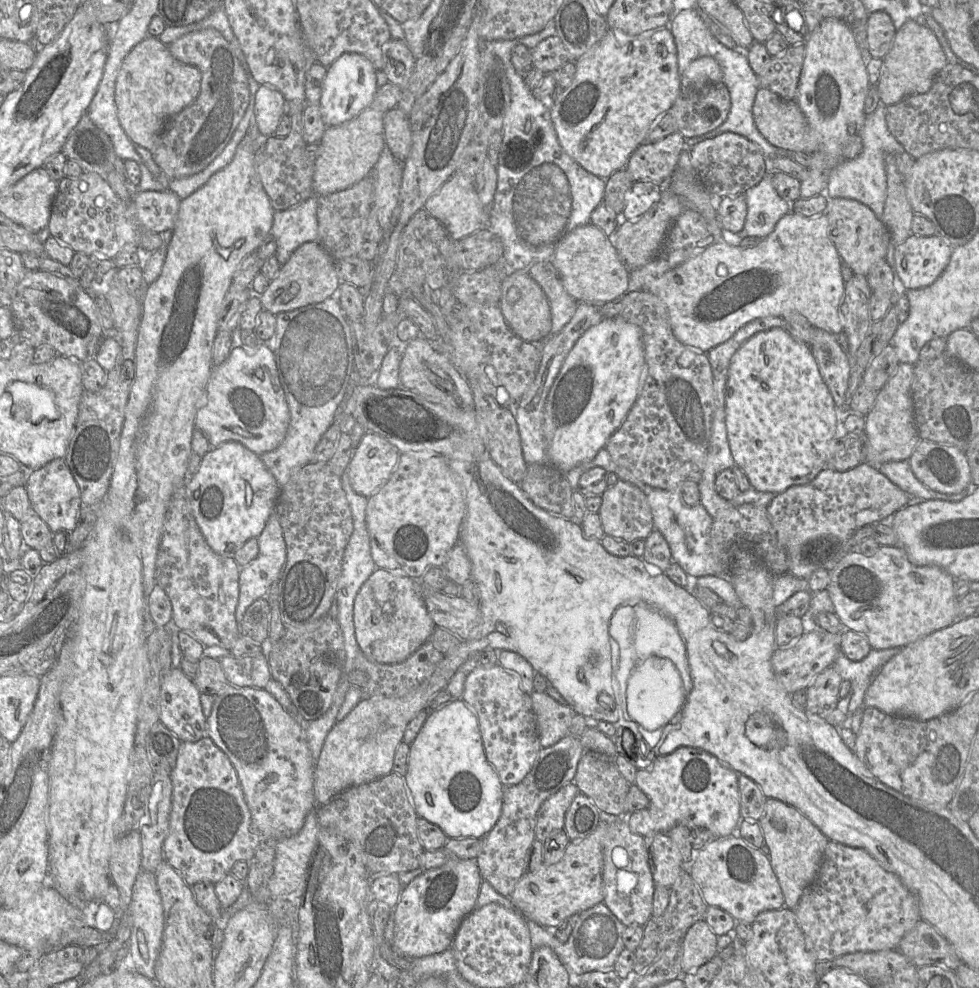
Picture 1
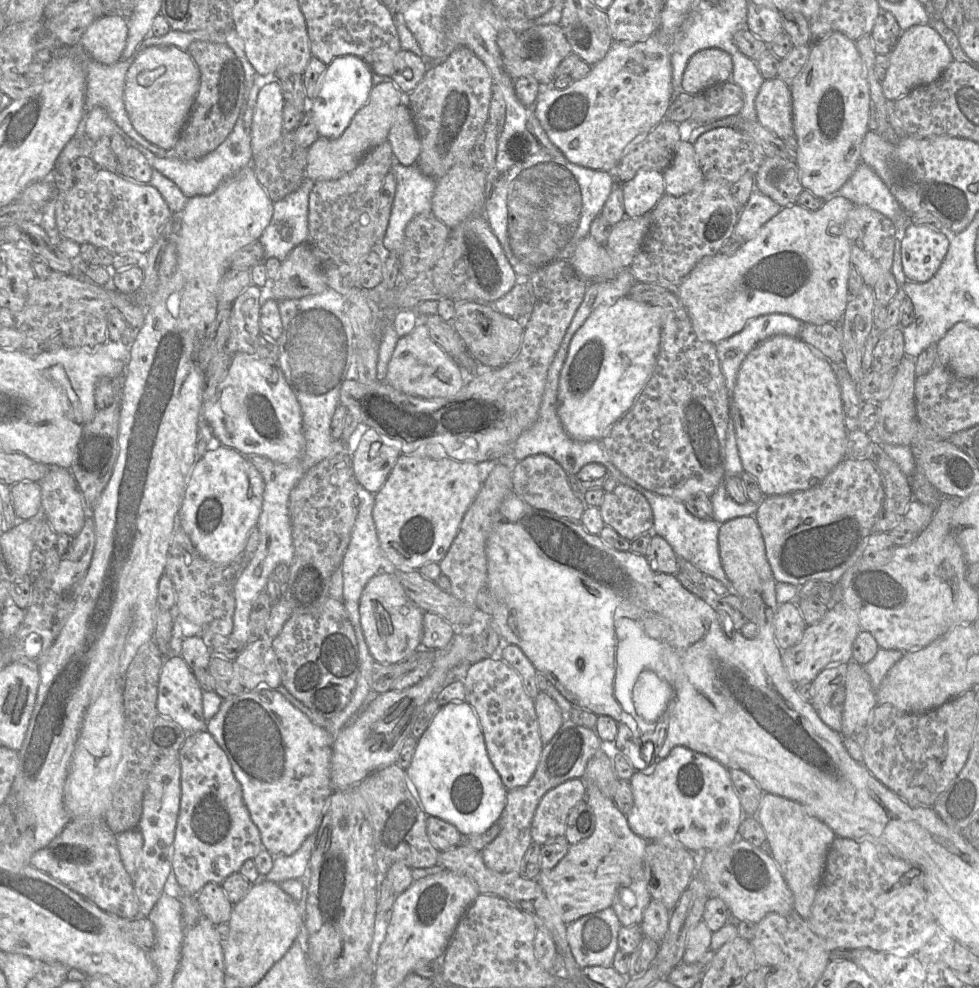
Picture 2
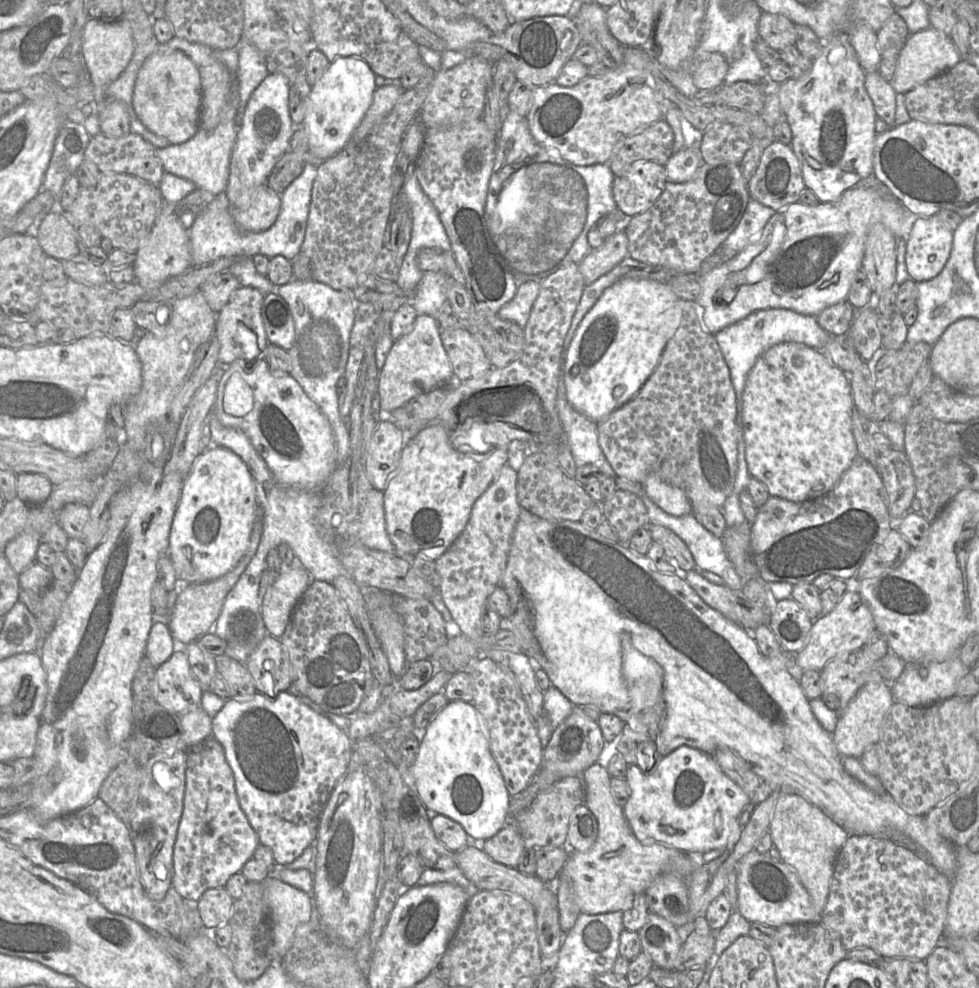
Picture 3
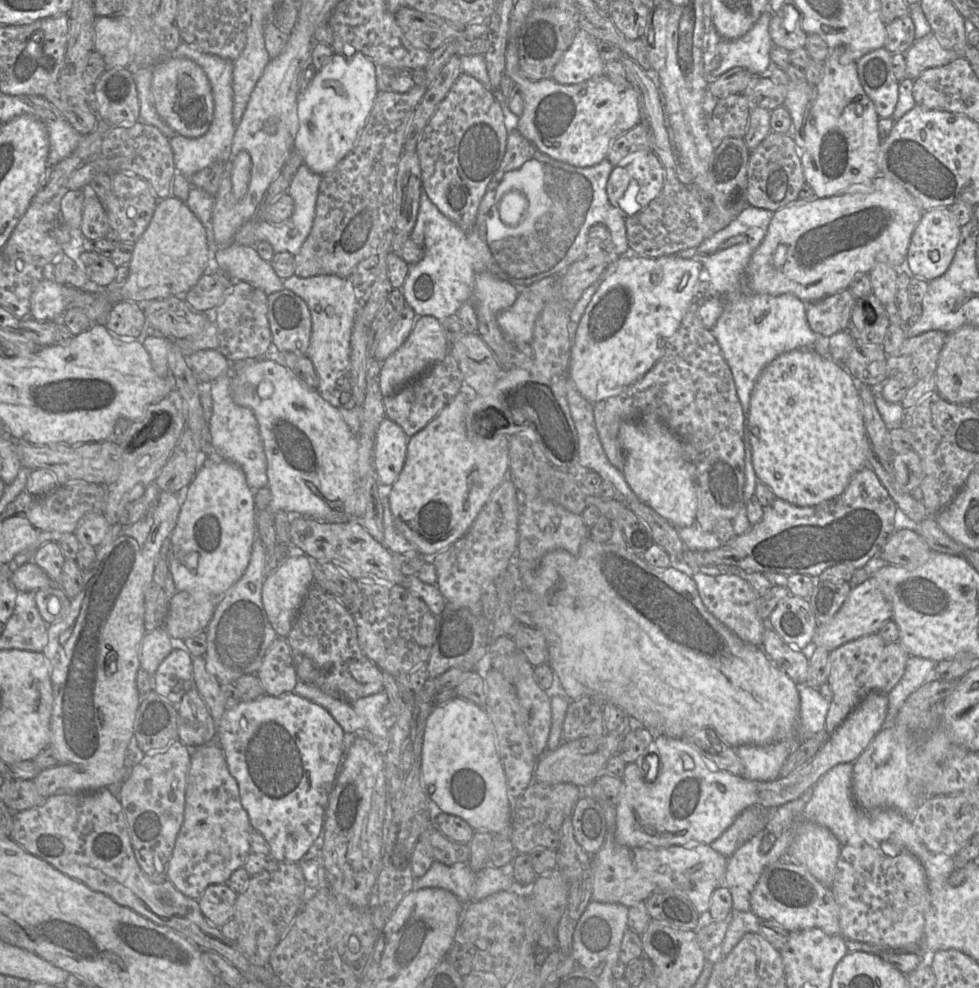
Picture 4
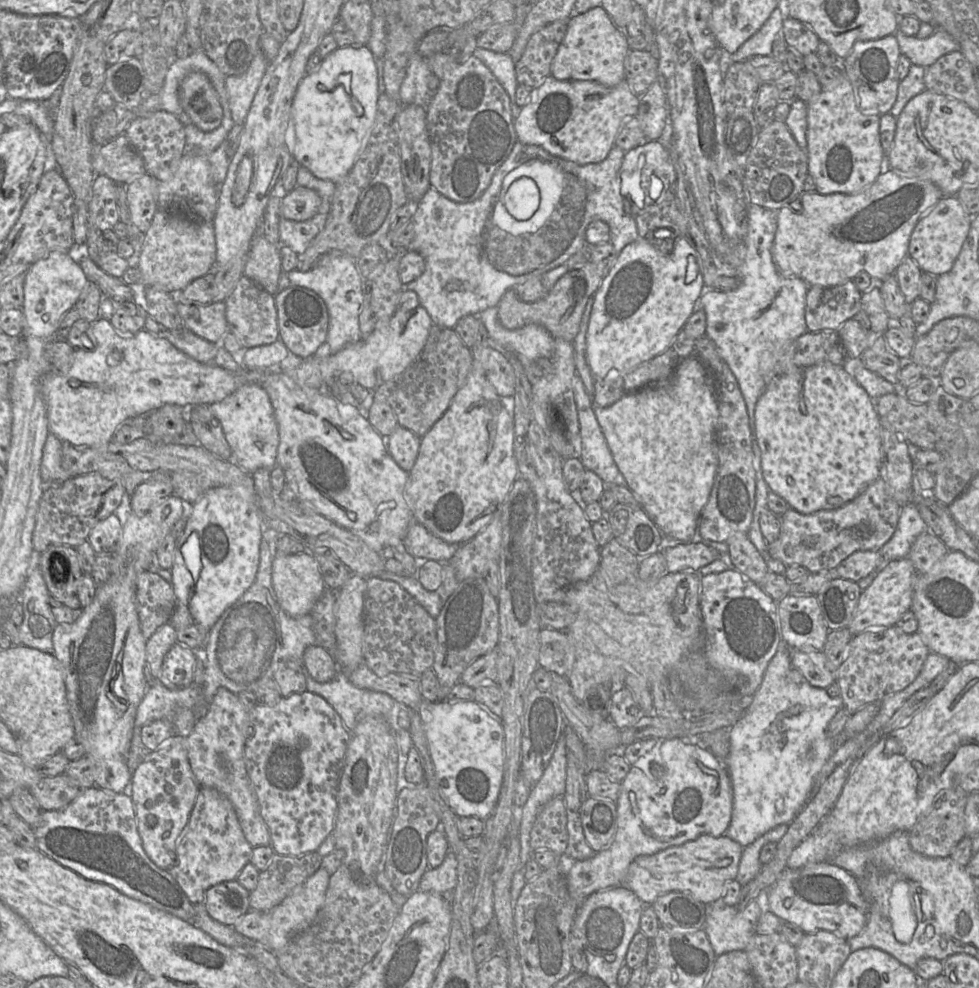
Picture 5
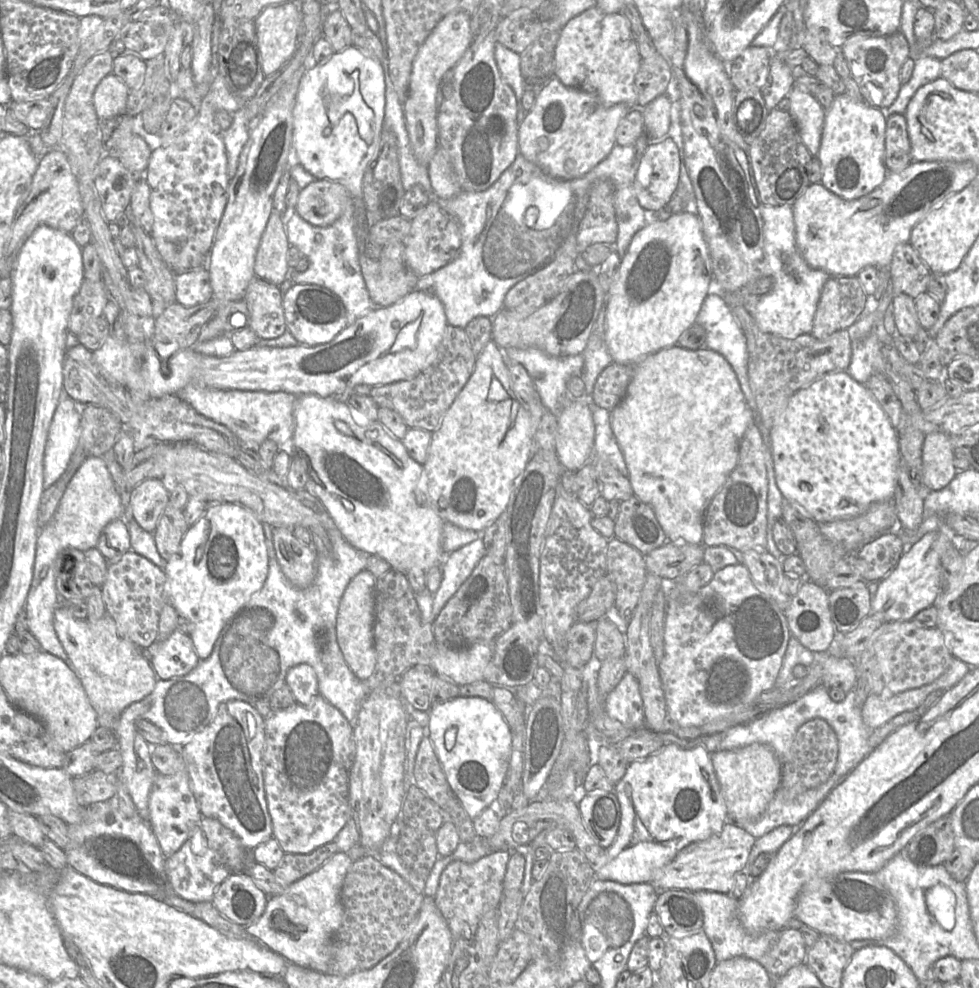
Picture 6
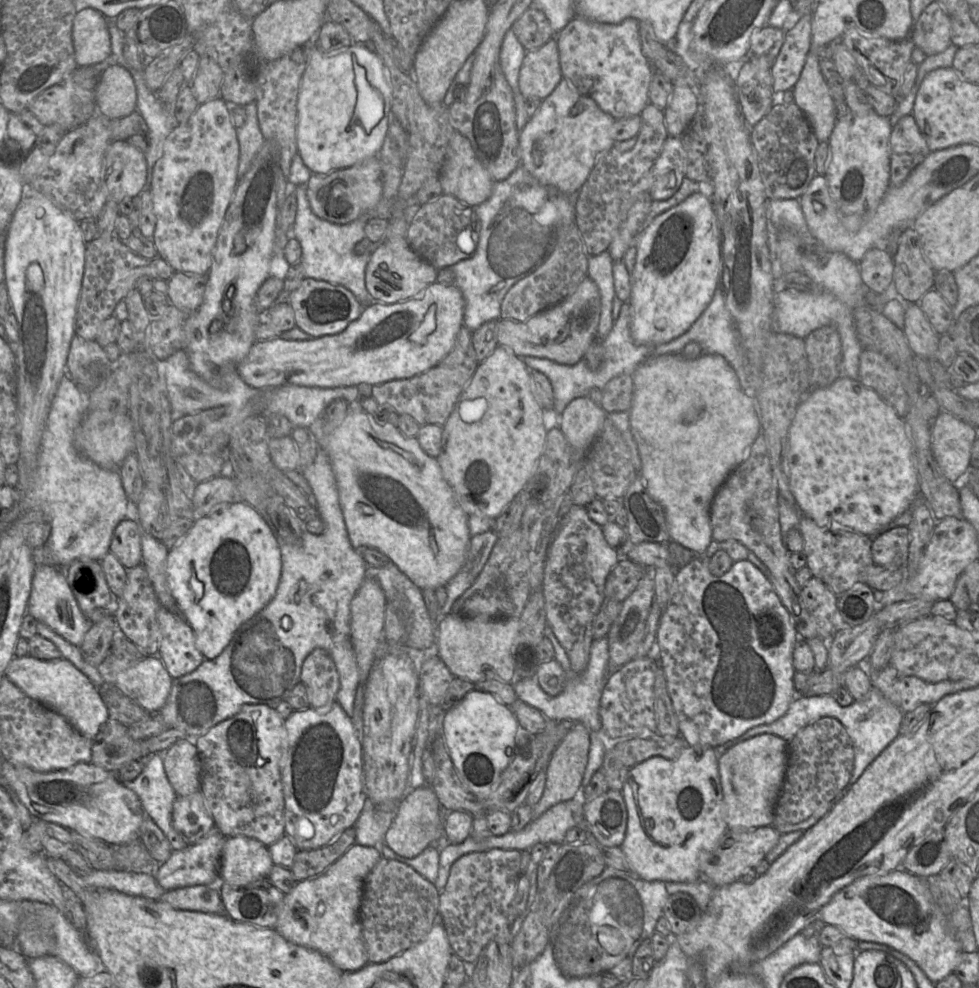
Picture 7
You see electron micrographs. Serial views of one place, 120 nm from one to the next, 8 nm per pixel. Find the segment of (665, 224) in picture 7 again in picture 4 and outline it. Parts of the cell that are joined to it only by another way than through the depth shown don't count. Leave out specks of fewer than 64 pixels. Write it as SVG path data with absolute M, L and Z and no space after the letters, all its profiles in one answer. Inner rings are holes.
M631 253L619 256L616 270L600 284L588 304L578 325L576 337L571 346L569 379L573 380L579 393L592 404L621 393L625 388L645 375L661 358L669 341L677 332L681 321L694 299L695 287L704 276L702 263L692 259L681 258L678 255L666 255L658 258L645 258Z

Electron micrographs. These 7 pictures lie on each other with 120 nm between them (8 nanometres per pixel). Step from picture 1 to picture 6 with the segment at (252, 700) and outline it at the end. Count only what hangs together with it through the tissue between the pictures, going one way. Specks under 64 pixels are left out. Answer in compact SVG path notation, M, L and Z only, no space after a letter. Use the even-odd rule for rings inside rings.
M321 695L308 705L295 704L265 717L262 753L264 789L274 837L285 853L308 854L334 841L351 819L349 776L355 760L353 728L344 715Z

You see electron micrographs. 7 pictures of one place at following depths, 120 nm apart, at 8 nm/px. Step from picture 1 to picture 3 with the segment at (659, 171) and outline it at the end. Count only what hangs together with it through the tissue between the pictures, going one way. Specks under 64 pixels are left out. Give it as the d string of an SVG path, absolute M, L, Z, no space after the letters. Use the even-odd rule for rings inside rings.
M665 119L624 138L615 147L609 167L615 177L622 177L638 160L665 166L673 152L674 134Z

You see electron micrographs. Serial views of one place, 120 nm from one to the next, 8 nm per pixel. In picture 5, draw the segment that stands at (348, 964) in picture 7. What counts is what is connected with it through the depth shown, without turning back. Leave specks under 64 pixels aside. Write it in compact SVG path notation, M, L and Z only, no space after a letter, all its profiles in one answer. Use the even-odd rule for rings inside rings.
M323 867L318 868L313 875L294 888L277 906L268 911L249 909L247 913L238 918L231 926L238 933L260 942L271 951L280 950L293 935L305 929L314 921L324 904L330 876Z

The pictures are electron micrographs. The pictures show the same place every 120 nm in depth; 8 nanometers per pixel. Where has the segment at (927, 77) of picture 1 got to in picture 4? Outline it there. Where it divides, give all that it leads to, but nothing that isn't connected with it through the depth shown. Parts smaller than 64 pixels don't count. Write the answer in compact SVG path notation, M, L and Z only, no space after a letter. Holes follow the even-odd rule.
M931 32L914 41L905 53L906 77L916 80L925 70L949 64L959 55L943 48Z

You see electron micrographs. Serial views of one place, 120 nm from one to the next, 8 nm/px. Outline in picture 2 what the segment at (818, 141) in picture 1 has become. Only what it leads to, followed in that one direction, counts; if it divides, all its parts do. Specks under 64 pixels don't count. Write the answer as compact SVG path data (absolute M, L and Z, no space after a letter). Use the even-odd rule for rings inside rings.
M778 77L764 80L755 99L757 121L782 140L794 136L791 88Z

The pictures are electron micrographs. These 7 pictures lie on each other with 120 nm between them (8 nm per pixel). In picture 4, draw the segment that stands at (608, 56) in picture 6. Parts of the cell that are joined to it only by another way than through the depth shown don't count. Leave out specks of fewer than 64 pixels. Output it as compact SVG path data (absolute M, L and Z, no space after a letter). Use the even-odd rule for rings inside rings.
M579 29L572 44L554 67L552 78L560 84L572 85L604 75L605 62L600 57L598 42L585 30Z

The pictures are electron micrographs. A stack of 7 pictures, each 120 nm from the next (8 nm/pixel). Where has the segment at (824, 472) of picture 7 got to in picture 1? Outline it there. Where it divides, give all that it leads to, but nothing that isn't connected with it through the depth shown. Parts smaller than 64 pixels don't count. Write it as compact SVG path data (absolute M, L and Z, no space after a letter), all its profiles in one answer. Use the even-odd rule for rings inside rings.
M773 328L762 331L744 342L735 352L728 371L725 394L725 423L727 438L735 465L743 470L748 477L751 487L760 492L779 494L791 486L810 483L824 468L836 435L837 424L841 422L840 411L834 404L832 396L824 383L810 346L798 338L791 336L783 328Z

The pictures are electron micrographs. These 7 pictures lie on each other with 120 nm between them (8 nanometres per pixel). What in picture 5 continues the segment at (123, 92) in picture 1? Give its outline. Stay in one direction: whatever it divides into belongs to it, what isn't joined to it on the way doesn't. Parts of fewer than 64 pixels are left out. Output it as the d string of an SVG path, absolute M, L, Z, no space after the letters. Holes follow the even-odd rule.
M189 73L179 85L178 98L183 111L197 128L210 132L220 126L223 110L206 74Z

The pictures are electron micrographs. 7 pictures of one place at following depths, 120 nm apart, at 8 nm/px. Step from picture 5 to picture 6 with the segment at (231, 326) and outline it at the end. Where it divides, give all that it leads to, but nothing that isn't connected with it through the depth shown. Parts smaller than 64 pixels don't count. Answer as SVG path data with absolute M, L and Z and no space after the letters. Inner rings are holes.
M254 278L246 288L248 326L260 339L277 338L287 331L282 297L279 286L261 278Z

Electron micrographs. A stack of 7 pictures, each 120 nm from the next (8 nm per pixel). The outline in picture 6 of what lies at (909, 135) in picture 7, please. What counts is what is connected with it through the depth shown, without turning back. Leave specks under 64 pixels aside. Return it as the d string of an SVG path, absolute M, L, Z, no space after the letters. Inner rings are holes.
M904 114L887 117L884 162L889 172L900 172L911 162L911 145Z

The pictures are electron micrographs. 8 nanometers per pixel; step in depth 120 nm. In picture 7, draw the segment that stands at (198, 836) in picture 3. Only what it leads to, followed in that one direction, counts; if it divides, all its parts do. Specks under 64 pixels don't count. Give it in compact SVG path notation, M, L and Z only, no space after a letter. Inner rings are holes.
M214 827L206 835L181 850L173 850L169 858L161 863L155 879L165 890L192 885L214 885L220 875L220 860L226 837Z

